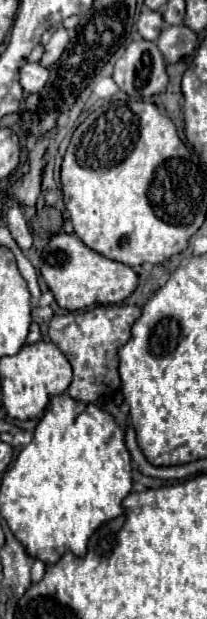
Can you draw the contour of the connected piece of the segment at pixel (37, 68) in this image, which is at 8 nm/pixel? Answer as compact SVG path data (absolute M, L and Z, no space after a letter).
M40 61L26 63L20 69L20 85L26 93L40 93L48 83L48 67L44 67Z

